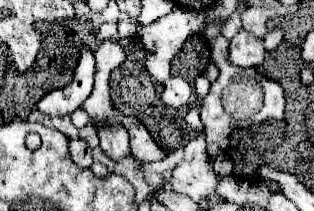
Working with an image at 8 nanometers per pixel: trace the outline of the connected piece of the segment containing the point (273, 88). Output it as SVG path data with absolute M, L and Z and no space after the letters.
M224 37L212 41L212 61L220 69L220 77L212 83L208 97L202 103L202 123L208 139L208 155L220 155L228 147L228 137L238 125L254 125L266 119L282 119L284 91L278 81L262 77L256 69L240 69L228 63L228 43Z

